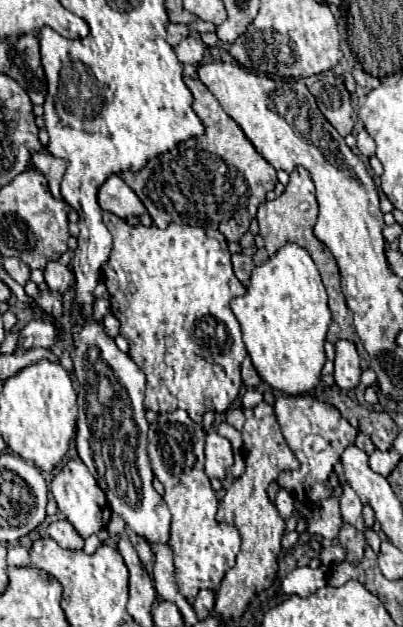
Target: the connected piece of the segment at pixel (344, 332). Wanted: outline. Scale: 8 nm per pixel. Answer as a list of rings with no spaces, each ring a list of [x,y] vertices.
[[[296,167],[292,173],[290,173],[290,183],[286,185],[284,193],[276,199],[276,201],[266,201],[264,205],[260,205],[258,209],[258,223],[260,223],[260,233],[264,237],[264,249],[258,251],[256,255],[252,257],[243,253],[233,254],[231,256],[233,270],[236,273],[236,277],[248,285],[250,281],[250,271],[254,267],[258,267],[260,263],[268,261],[280,247],[284,247],[286,243],[296,243],[300,247],[304,247],[308,251],[308,255],[314,259],[316,267],[320,269],[320,275],[322,275],[322,281],[324,281],[324,287],[328,291],[328,303],[330,303],[330,309],[332,309],[332,329],[328,331],[328,341],[330,343],[336,343],[340,339],[346,339],[346,341],[352,341],[358,349],[358,355],[362,359],[362,369],[368,369],[368,353],[364,347],[360,347],[360,339],[354,331],[354,323],[352,323],[352,311],[348,309],[346,301],[344,301],[344,293],[340,289],[340,273],[338,273],[338,265],[336,265],[336,259],[332,257],[332,253],[328,251],[328,247],[324,243],[320,243],[312,229],[314,229],[314,223],[316,223],[316,217],[318,217],[318,203],[316,203],[316,195],[314,195],[314,183],[310,179],[310,173],[304,169],[304,167]]]

